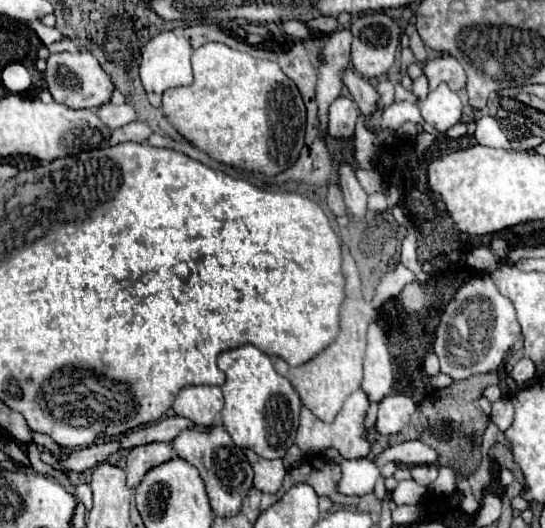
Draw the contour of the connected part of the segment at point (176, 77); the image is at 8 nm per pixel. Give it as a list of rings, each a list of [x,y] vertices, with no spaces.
[[[160,32],[142,50],[140,80],[146,92],[162,94],[168,88],[190,86],[192,46],[178,32]]]

